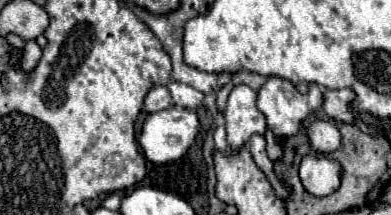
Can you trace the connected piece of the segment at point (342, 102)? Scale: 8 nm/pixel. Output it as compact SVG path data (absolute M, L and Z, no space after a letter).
M334 89L334 91L324 91L322 109L324 109L332 119L352 123L352 121L354 121L354 113L352 113L350 101L352 101L352 91L350 91L350 89L344 89L344 91L338 91L338 89Z

